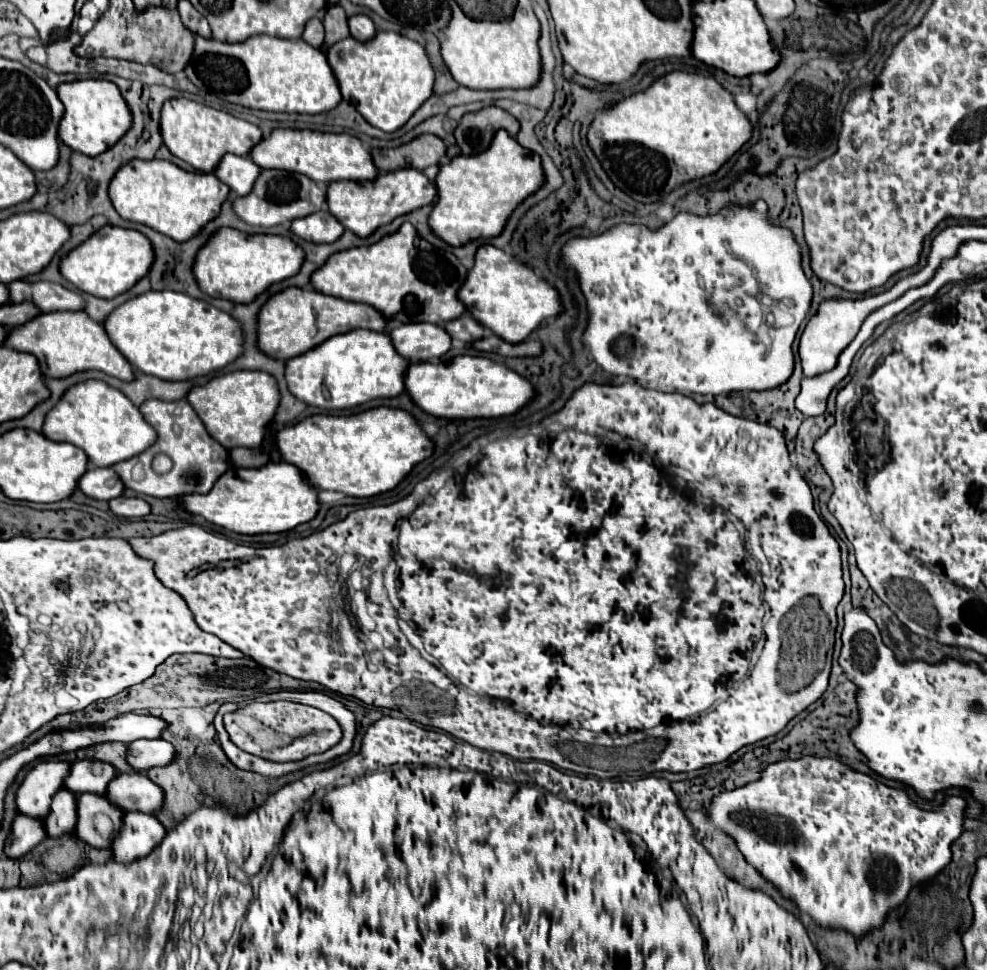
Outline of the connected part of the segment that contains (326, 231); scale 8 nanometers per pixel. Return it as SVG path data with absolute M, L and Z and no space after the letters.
M326 210L308 214L306 218L298 218L292 222L292 234L300 236L308 242L334 242L342 232L344 226Z

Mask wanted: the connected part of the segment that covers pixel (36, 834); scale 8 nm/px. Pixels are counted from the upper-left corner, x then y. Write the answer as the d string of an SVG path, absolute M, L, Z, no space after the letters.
M16 816L12 824L12 834L6 842L6 854L12 858L20 858L32 848L36 848L48 834L44 834L44 818L30 818L30 816Z

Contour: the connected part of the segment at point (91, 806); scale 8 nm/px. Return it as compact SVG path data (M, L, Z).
M106 794L78 796L76 834L94 848L108 848L124 826L124 810L108 800Z

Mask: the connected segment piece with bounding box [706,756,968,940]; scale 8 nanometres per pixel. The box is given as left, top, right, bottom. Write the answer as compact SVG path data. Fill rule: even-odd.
M802 756L800 760L786 760L786 762L768 764L768 768L764 768L760 772L758 780L752 780L752 782L744 784L742 788L734 788L730 792L722 792L722 794L714 796L710 800L710 808L706 810L706 816L708 816L712 826L716 826L718 830L722 830L724 834L734 838L734 842L736 842L738 850L744 854L746 862L752 868L756 868L764 880L772 882L782 896L790 898L798 906L800 912L810 914L812 920L816 924L820 924L822 928L844 930L844 932L848 932L848 934L852 934L854 938L860 940L866 934L870 934L874 930L880 930L884 926L886 918L888 918L888 912L892 912L898 906L902 906L906 902L906 898L908 898L908 892L916 884L934 878L936 874L940 874L940 870L944 870L952 862L952 844L962 834L966 806L968 804L966 804L966 800L962 796L946 796L944 802L936 810L924 810L914 800L910 800L906 790L902 790L902 788L888 788L888 786L876 782L874 778L870 778L868 774L852 770L848 764L844 764L838 758L830 758L830 756L826 756L826 758Z

